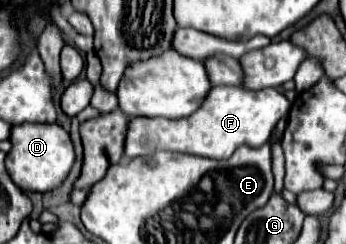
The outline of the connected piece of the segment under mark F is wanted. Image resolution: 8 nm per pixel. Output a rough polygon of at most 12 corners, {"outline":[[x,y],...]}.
{"outline":[[212,86],[186,118],[130,118],[124,156],[226,160],[290,110],[276,88]]}

